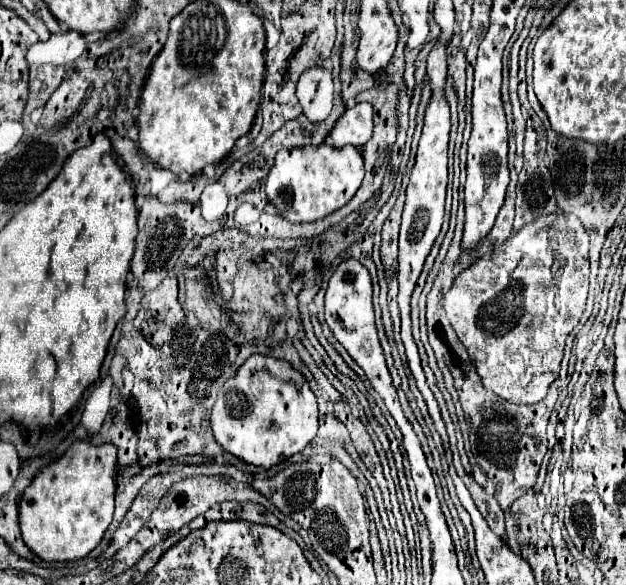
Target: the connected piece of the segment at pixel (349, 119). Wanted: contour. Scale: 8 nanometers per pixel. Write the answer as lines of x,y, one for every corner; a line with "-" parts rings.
360,102
354,108
348,108
334,124
330,136
336,148
346,144
362,148
372,136
372,106
368,102

